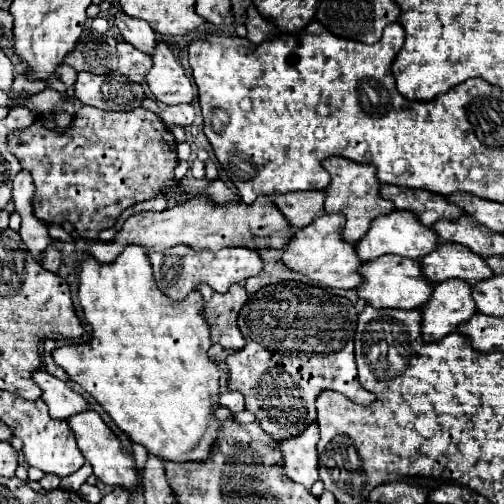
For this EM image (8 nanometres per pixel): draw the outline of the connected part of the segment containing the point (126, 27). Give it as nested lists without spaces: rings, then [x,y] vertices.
[[[120,13],[120,15],[116,15],[116,27],[120,29],[124,41],[132,43],[136,49],[140,49],[142,53],[152,57],[152,51],[156,49],[158,39],[156,39],[156,33],[148,27],[148,23]]]

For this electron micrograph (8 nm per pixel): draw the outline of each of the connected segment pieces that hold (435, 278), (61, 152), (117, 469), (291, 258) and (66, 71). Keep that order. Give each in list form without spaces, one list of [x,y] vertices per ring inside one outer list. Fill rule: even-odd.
[[[440,243],[432,255],[426,255],[422,259],[424,275],[432,283],[442,283],[446,279],[464,279],[470,285],[476,285],[478,281],[490,279],[494,273],[486,265],[486,261],[470,251],[468,247],[460,247],[460,243]]]
[[[84,105],[72,117],[72,127],[64,133],[44,127],[42,117],[36,117],[30,127],[8,135],[8,151],[18,157],[22,169],[32,173],[36,185],[32,199],[34,215],[48,225],[70,221],[74,223],[78,235],[86,239],[98,239],[98,233],[112,227],[124,209],[152,199],[158,193],[176,197],[176,193],[184,189],[184,183],[174,177],[174,169],[178,165],[174,135],[156,113],[146,109],[102,111]]]
[[[86,409],[82,413],[76,413],[68,419],[74,435],[76,435],[76,441],[78,441],[78,449],[82,451],[84,459],[92,465],[94,469],[94,475],[104,481],[106,485],[110,487],[126,487],[130,491],[136,489],[138,485],[138,477],[136,477],[136,471],[134,471],[134,459],[132,455],[124,449],[124,445],[120,443],[120,439],[108,429],[108,425],[100,419],[100,415],[94,411],[94,409]]]
[[[342,213],[322,215],[316,221],[312,221],[308,227],[300,229],[292,245],[284,251],[282,259],[284,263],[298,271],[308,275],[312,281],[316,281],[322,287],[340,287],[340,289],[356,289],[360,283],[364,283],[364,277],[360,273],[362,261],[358,259],[356,245],[342,239],[342,227],[346,223],[346,217]]]
[[[60,63],[58,69],[56,69],[56,77],[58,77],[60,81],[64,81],[66,85],[72,85],[72,83],[76,81],[76,71],[74,71],[70,65]]]

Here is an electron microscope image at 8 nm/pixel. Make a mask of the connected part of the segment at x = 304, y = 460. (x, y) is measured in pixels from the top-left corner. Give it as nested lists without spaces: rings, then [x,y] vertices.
[[[310,423],[300,435],[282,439],[278,449],[282,453],[280,471],[292,481],[302,483],[306,489],[318,481],[318,423]]]

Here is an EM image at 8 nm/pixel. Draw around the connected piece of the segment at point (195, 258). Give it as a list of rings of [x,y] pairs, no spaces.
[[[174,245],[166,251],[150,251],[150,263],[154,269],[156,285],[160,291],[164,291],[170,299],[184,299],[192,289],[196,289],[198,283],[208,283],[214,291],[226,293],[232,283],[242,283],[248,277],[256,275],[262,271],[264,261],[260,259],[256,249],[250,247],[224,247],[220,251],[194,251],[188,245]]]

